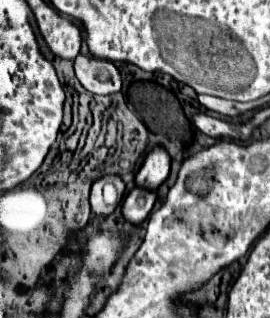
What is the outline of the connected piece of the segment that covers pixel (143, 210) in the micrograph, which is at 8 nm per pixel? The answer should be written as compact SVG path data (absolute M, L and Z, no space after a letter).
M134 186L128 196L124 198L124 206L122 206L122 214L128 222L132 224L140 224L152 210L156 202L156 192L152 190L146 190L146 188L140 188L140 186Z

